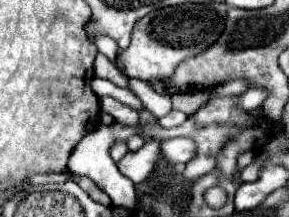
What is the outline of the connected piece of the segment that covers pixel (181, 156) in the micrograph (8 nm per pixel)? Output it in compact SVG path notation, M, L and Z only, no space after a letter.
M177 137L177 139L169 139L161 143L161 155L169 165L177 165L177 163L187 163L189 159L193 159L195 155L195 147L191 139L185 137Z

